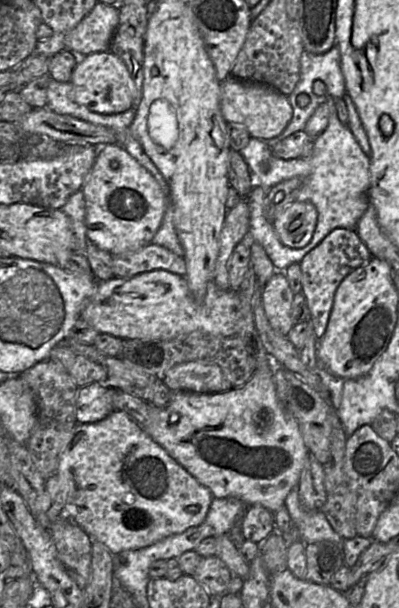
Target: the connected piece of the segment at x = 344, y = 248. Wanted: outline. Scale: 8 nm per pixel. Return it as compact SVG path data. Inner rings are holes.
M336 228L309 251L299 263L302 293L309 309L309 322L313 333L319 340L326 331L337 288L347 275L365 265L371 258L370 251L355 230Z

